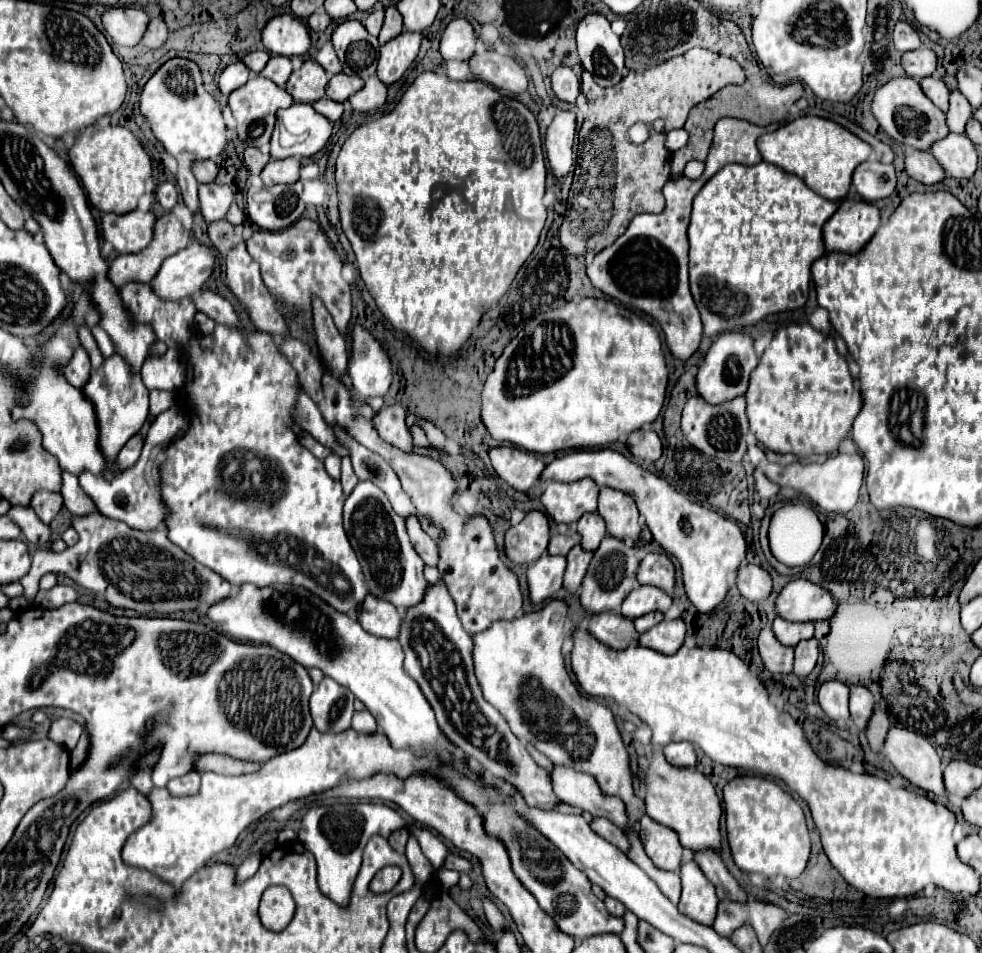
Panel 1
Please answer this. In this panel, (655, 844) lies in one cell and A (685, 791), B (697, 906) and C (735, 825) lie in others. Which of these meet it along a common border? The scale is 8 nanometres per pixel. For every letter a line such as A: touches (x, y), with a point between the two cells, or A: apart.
A: touches (666, 827)
B: touches (679, 862)
C: apart

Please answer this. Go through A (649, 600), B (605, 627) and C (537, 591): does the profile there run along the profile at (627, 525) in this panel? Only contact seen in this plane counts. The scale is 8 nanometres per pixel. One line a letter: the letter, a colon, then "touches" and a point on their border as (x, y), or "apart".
A: apart
B: apart
C: apart

